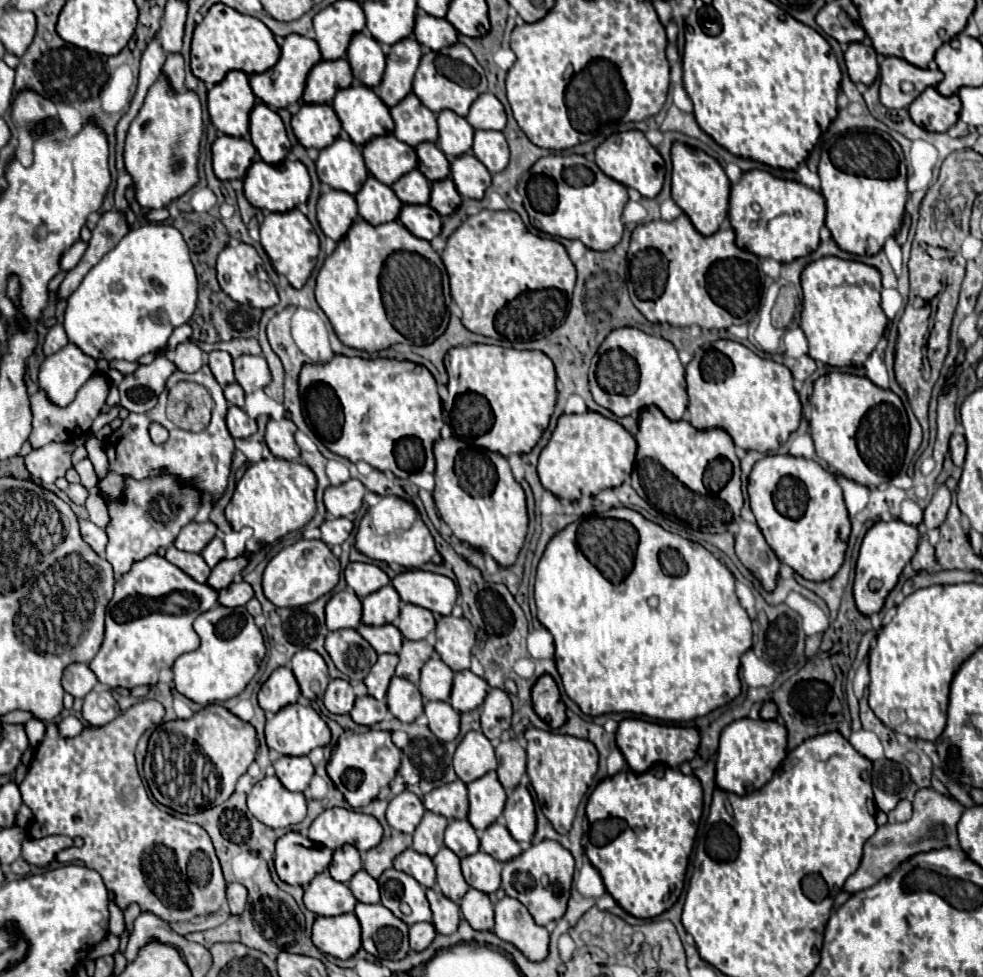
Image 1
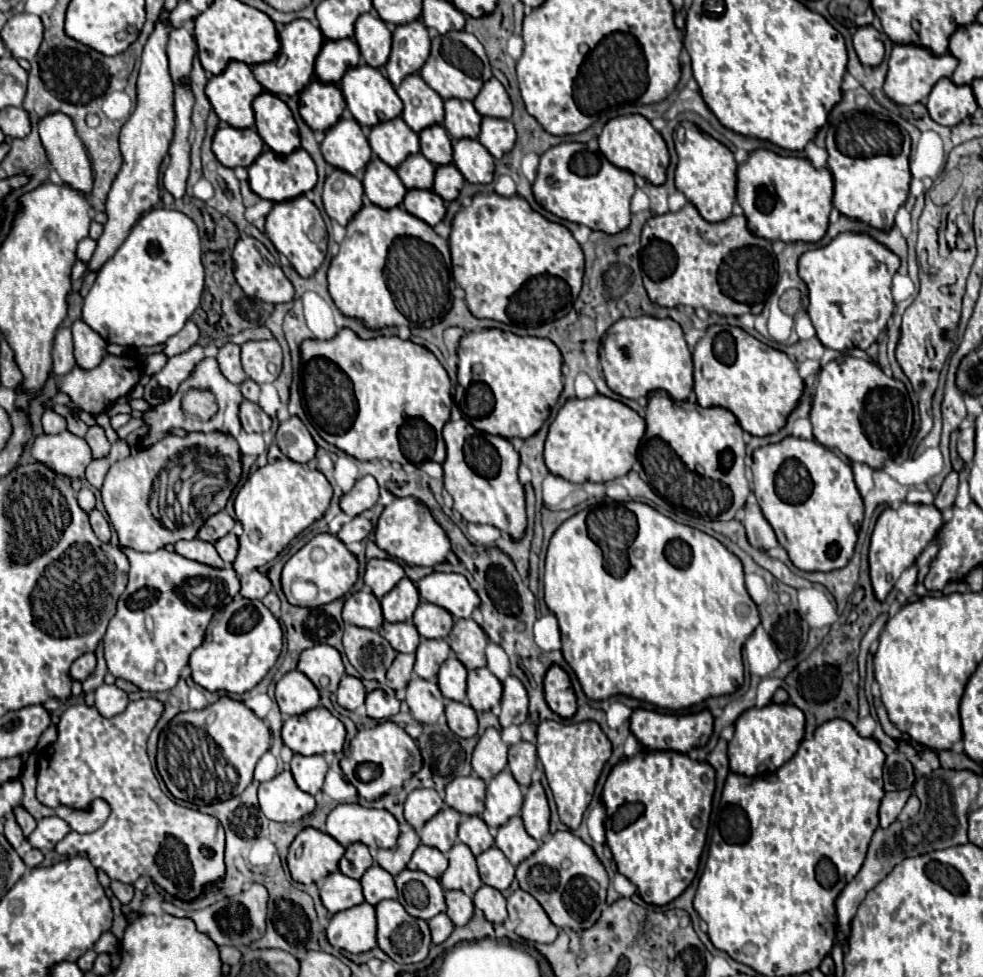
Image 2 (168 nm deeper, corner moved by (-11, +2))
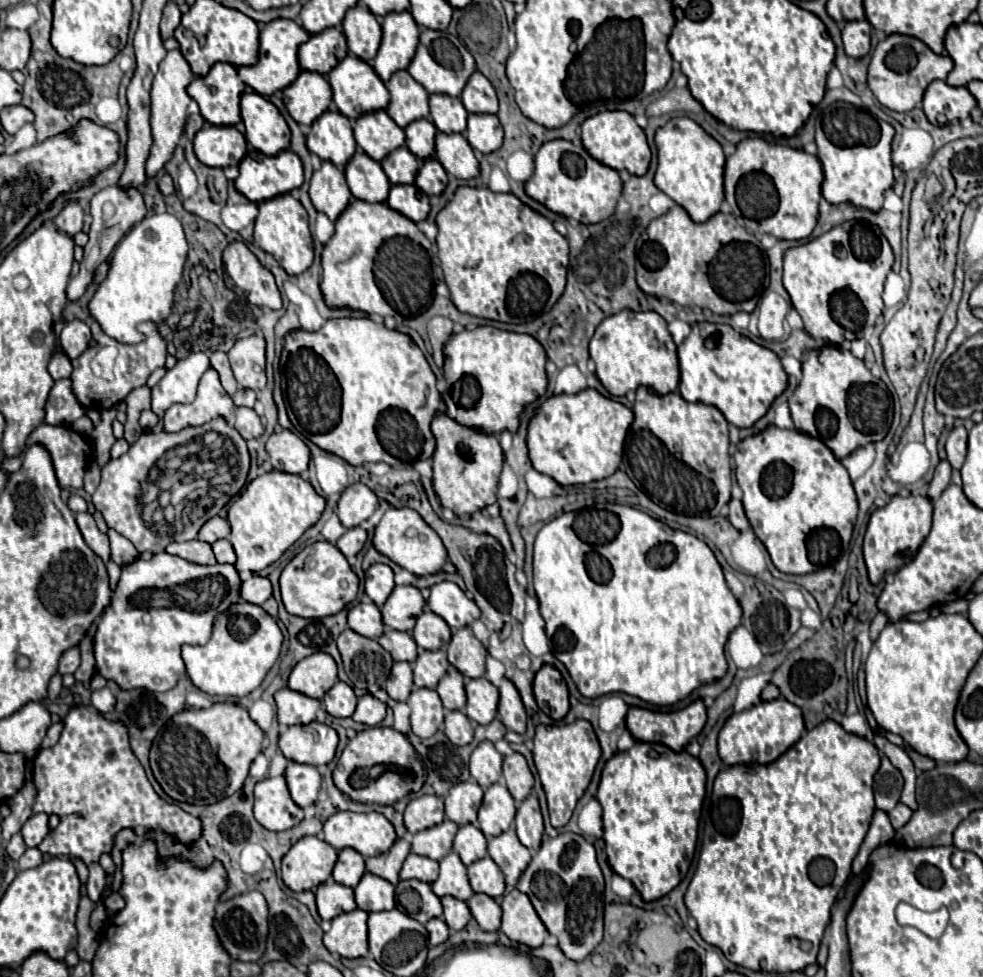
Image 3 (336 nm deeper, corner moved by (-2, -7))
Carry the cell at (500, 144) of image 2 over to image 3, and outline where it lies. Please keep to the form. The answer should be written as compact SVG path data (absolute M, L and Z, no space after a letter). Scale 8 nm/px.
M468 116L466 140L470 146L482 154L490 154L502 146L504 132L496 116Z

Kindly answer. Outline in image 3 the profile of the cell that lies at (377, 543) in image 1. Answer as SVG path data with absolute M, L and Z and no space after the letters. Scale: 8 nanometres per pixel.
M388 508L374 530L372 544L380 554L388 556L392 562L396 562L398 566L406 568L408 572L412 572L416 576L440 572L448 558L446 548L444 548L442 540L436 536L436 532L432 528L428 528L428 524L422 520L422 516L410 508Z

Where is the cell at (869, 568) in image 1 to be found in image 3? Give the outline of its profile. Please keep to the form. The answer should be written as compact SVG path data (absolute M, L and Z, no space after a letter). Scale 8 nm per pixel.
M896 494L884 508L878 508L868 522L864 536L864 560L868 566L868 576L872 584L878 584L886 578L888 568L898 568L900 550L918 552L932 528L932 502L924 496L900 496Z

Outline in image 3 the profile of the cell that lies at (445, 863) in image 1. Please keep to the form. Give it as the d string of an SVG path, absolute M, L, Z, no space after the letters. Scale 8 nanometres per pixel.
M450 852L440 860L440 876L432 884L432 890L438 898L454 896L458 900L468 900L474 894L466 876L466 866L456 852Z

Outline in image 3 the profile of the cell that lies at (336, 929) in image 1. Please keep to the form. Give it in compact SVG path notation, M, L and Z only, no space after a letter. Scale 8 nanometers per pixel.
M360 908L344 912L332 920L332 928L324 934L324 946L330 954L342 958L368 956L368 914Z

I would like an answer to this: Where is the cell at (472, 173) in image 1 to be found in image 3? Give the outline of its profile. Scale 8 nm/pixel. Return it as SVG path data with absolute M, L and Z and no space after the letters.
M438 132L436 158L444 166L444 170L454 178L470 180L480 174L480 166L474 156L474 150L464 136L444 136L442 132Z

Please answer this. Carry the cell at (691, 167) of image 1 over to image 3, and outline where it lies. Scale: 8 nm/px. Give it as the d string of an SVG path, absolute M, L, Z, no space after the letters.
M672 118L656 132L658 170L654 184L680 204L694 222L706 222L724 202L724 154L722 146L690 118Z

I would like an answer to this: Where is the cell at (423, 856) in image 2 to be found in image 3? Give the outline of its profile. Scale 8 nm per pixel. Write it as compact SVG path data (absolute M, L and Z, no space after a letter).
M408 854L408 858L404 860L404 866L400 870L400 878L402 880L410 880L416 878L420 882L428 882L432 884L438 876L438 862L426 856L418 856L418 854Z

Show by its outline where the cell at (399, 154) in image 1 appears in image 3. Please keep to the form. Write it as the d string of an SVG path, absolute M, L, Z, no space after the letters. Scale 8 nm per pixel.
M384 112L364 114L354 122L354 138L358 146L376 162L382 162L392 150L404 148L404 130Z

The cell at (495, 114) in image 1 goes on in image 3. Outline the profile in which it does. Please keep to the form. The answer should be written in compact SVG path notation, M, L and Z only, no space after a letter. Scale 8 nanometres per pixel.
M480 72L472 74L472 80L468 80L460 100L470 114L496 114L498 112L496 92L492 84Z

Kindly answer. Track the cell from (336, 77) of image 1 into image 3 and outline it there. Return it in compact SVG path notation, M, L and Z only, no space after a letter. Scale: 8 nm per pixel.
M328 28L320 32L320 36L310 36L310 40L298 50L300 68L322 76L326 76L346 56L348 46L340 28Z

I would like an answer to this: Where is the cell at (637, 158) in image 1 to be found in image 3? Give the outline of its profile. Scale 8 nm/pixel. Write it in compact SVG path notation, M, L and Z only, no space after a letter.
M614 110L614 112L600 112L588 118L582 124L582 144L592 158L610 166L614 170L628 170L634 176L644 176L650 166L650 146L646 142L644 130L634 122L632 114Z

